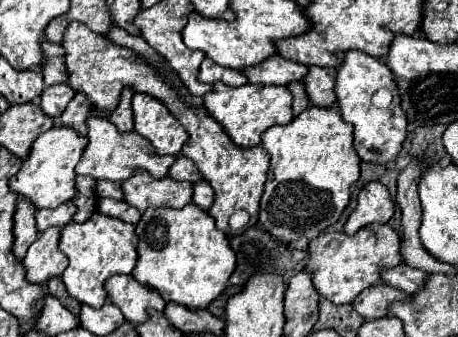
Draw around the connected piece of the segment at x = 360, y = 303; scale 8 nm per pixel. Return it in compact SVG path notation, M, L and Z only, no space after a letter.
M379 283L357 295L353 301L353 309L357 309L357 313L361 313L361 317L365 319L379 319L387 315L389 303L405 301L407 297L409 297L407 293Z

